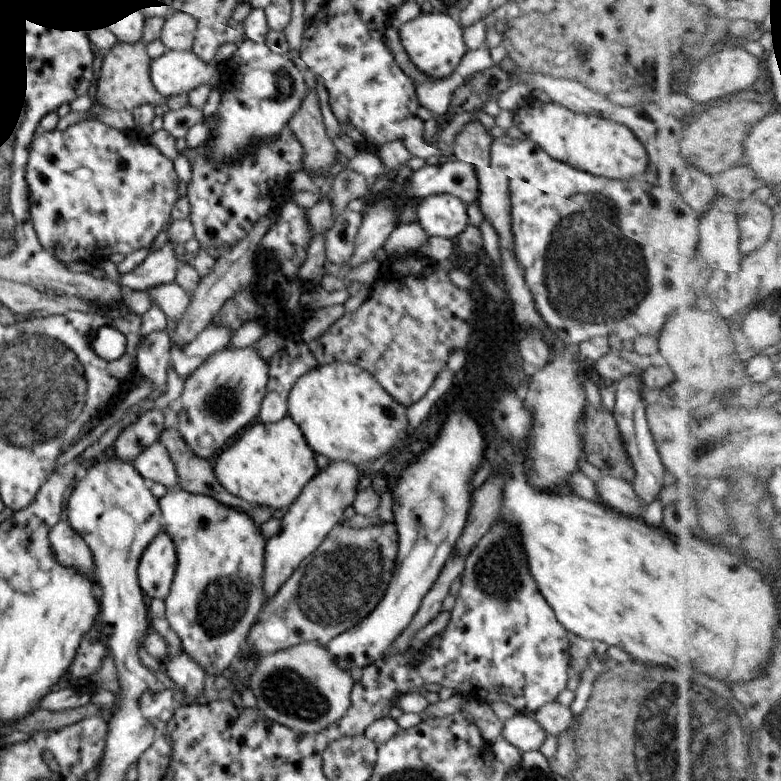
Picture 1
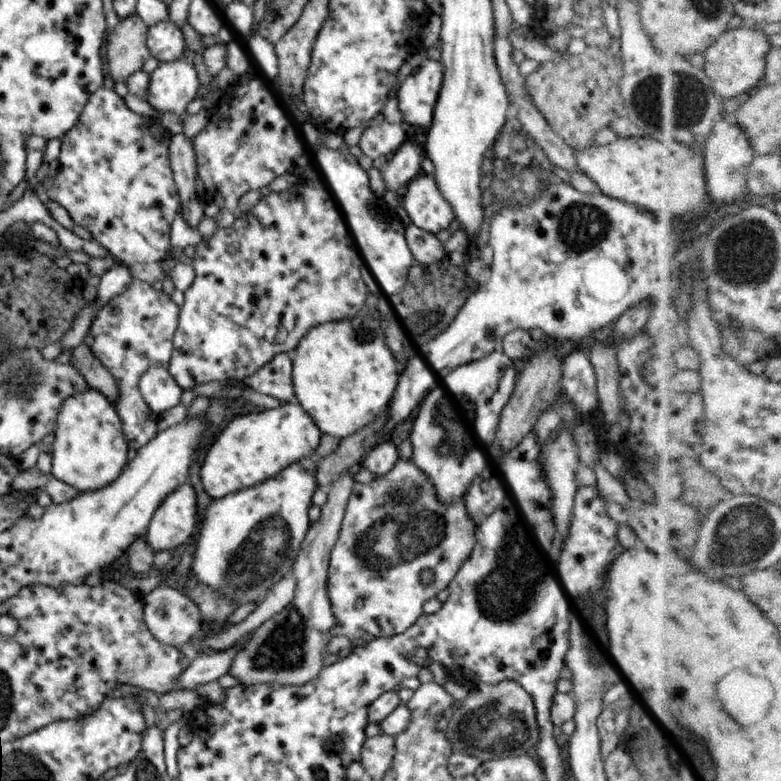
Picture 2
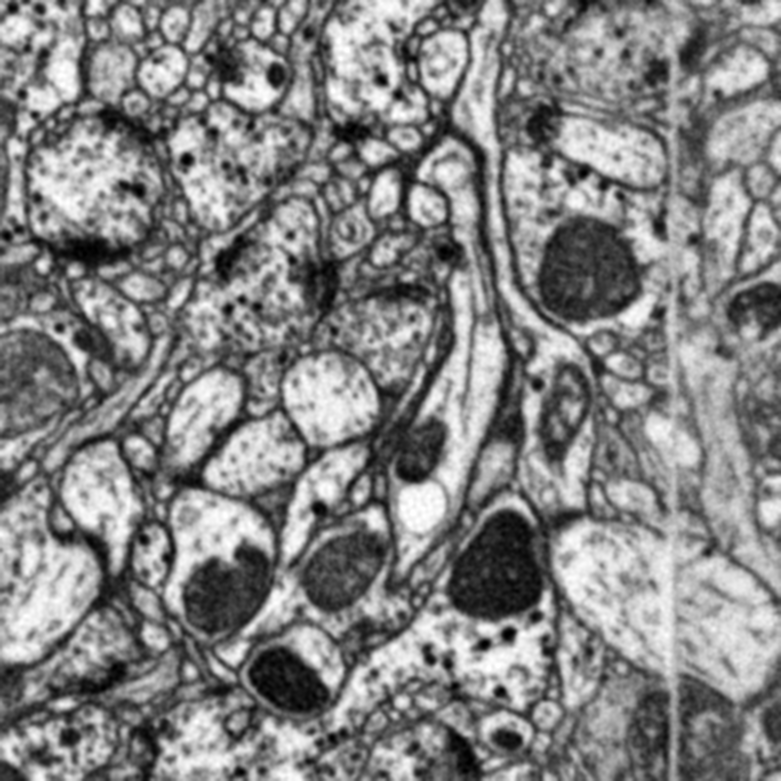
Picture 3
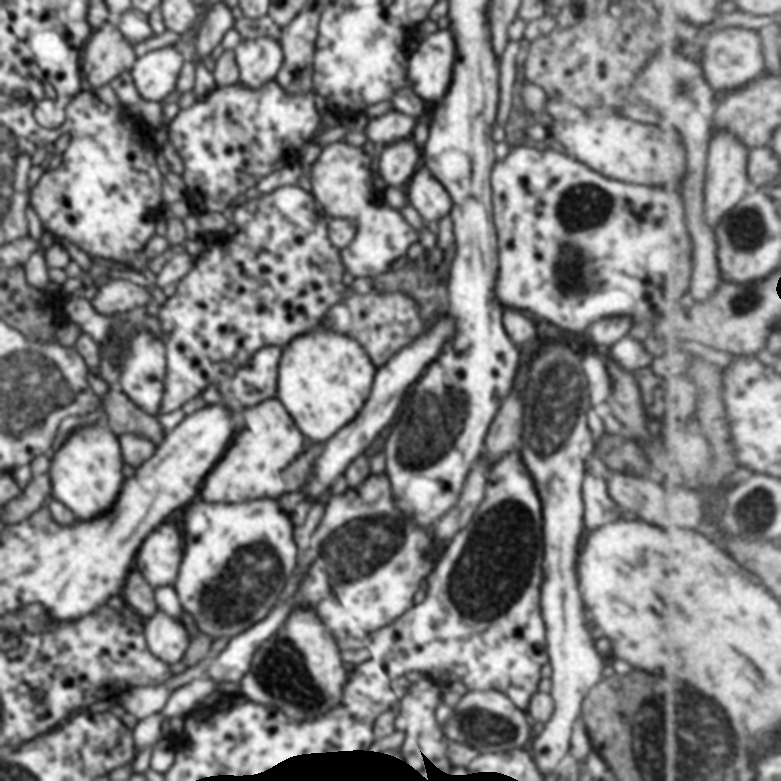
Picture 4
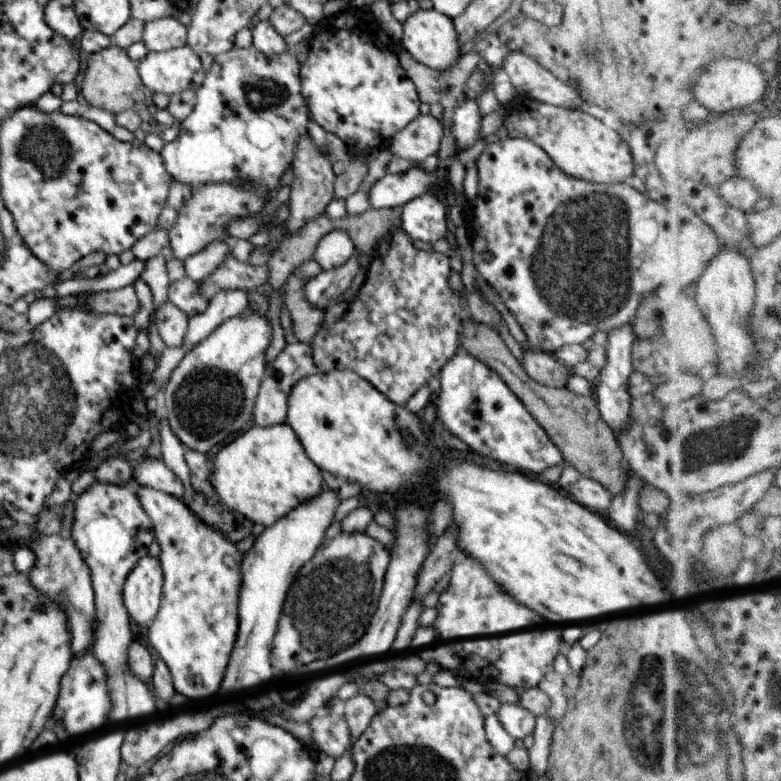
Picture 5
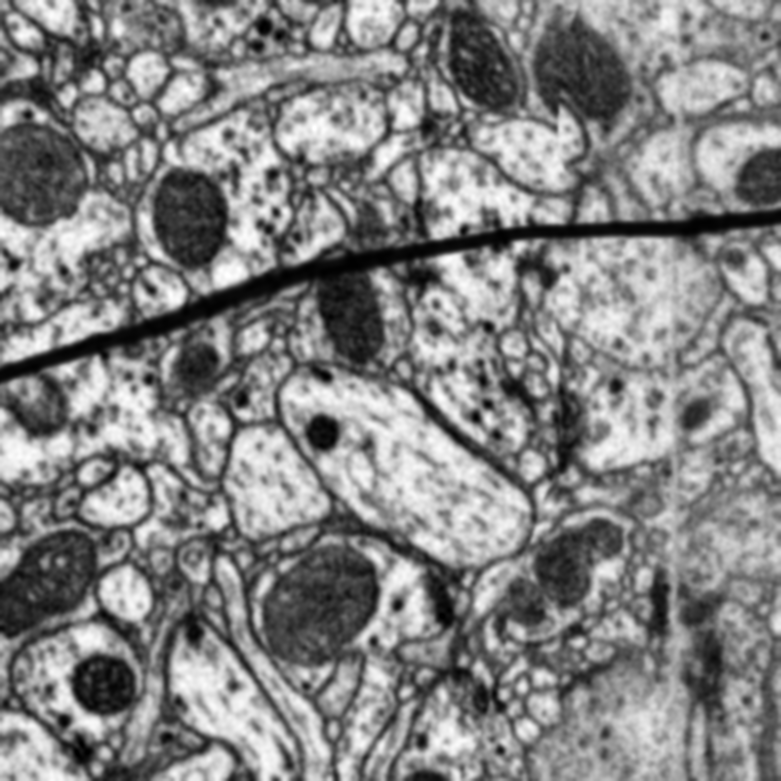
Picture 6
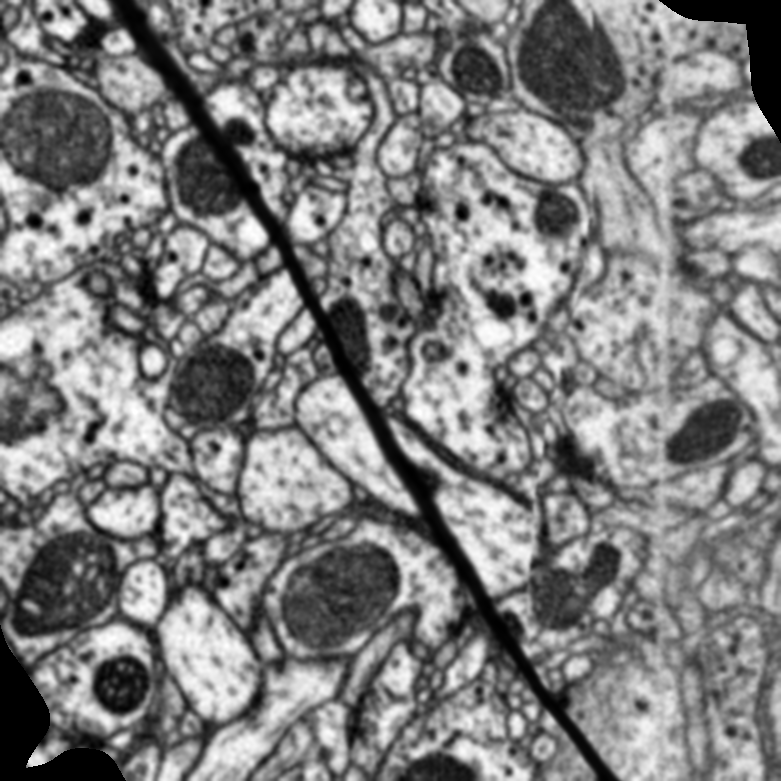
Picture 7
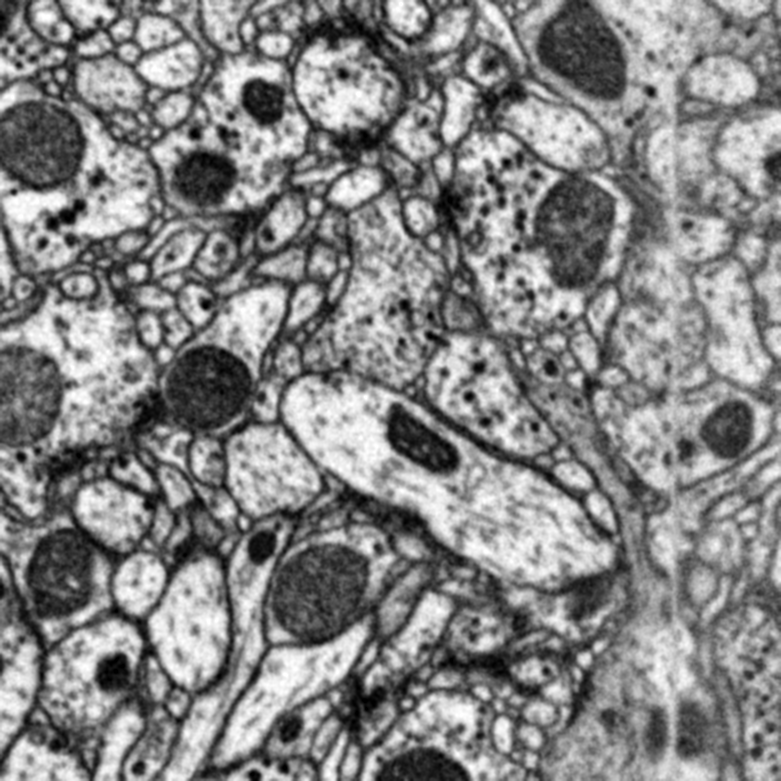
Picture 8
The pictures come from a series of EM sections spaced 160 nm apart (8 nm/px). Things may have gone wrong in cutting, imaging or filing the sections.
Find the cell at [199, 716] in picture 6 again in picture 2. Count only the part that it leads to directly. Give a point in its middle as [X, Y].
[250, 540]

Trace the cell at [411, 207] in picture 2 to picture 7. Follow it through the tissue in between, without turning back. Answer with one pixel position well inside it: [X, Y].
[399, 240]

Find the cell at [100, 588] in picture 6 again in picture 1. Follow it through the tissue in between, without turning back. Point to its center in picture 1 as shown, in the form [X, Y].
[157, 568]

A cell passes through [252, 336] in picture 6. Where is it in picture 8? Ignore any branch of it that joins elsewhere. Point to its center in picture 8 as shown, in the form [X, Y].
[307, 300]

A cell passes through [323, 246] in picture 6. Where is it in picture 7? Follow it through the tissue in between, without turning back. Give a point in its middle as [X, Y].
[317, 212]

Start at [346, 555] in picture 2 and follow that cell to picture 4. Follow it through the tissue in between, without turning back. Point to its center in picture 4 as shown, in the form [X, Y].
[364, 563]

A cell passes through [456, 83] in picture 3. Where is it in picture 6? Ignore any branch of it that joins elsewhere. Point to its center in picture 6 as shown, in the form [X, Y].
[372, 19]

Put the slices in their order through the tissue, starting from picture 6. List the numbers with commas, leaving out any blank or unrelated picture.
6, 7, 8, 5, 1, 3, 4, 2

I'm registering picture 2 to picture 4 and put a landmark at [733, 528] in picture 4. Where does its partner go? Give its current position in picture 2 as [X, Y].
[731, 542]

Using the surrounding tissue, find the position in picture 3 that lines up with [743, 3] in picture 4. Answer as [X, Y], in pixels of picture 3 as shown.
[748, 12]

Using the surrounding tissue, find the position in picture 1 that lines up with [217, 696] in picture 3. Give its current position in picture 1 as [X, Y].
[227, 700]

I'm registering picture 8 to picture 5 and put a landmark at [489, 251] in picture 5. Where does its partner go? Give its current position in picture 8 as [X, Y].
[487, 243]

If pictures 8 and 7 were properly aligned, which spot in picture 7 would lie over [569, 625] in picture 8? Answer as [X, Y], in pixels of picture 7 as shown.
[554, 625]

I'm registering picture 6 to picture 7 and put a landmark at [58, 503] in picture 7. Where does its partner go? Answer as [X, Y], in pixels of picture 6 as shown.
[49, 500]

